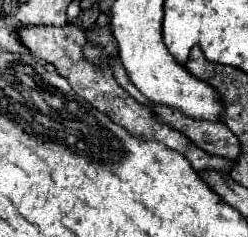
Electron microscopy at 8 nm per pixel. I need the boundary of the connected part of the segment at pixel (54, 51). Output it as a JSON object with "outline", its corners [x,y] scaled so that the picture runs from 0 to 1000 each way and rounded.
{"outline":[[[278,97],[278,105],[254,105],[254,114],[173,114],[173,105],[93,114],[93,122],[77,122],[77,173],[117,207],[125,232],[222,274],[230,308],[278,342],[278,359],[294,367],[294,384],[319,409],[335,409],[351,435],[383,443],[383,460],[423,477],[472,527],[504,536],[528,570],[552,570],[569,586],[649,595],[681,629],[706,629],[706,637],[738,646],[738,662],[754,662],[754,679],[778,696],[786,722],[802,722],[802,713],[883,713],[899,730],[923,730],[931,679],[883,671],[867,654],[827,646],[819,629],[786,620],[786,603],[770,603],[738,561],[641,519],[585,443],[552,435],[496,367],[480,367],[464,325],[448,316],[448,291],[399,283],[399,266],[351,257],[351,241],[335,241],[335,190],[351,190],[359,165],[343,156],[343,131],[310,97]]]}

